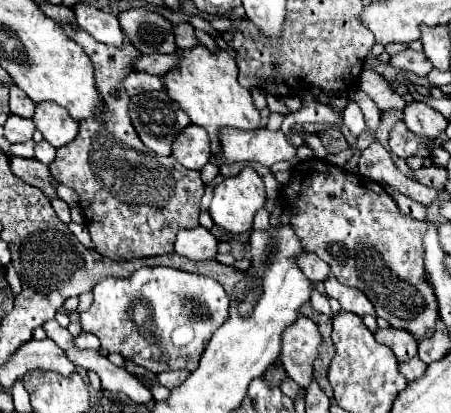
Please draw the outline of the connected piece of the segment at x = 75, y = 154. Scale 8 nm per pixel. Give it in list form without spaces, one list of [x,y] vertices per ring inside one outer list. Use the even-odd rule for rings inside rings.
[[[63,25],[63,30],[91,59],[103,109],[89,119],[81,119],[79,135],[69,145],[57,149],[49,171],[59,183],[75,189],[79,195],[85,225],[101,255],[113,261],[131,261],[173,253],[177,231],[199,225],[197,217],[205,189],[199,171],[181,167],[173,157],[153,155],[137,137],[127,113],[129,95],[121,85],[121,79],[131,73],[129,63],[139,55],[129,39],[125,39],[123,47],[105,47],[81,29],[75,31]],[[95,123],[99,123],[99,129],[87,129],[87,125]]]

